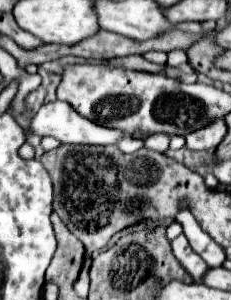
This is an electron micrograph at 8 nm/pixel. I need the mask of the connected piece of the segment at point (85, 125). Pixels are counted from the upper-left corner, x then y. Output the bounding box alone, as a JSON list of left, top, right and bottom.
[31,100,127,144]

